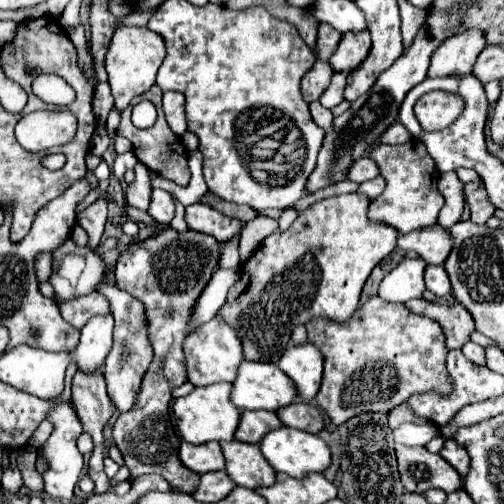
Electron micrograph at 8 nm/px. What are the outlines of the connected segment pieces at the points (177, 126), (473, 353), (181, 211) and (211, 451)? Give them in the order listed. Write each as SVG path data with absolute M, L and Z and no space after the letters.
M164 92L164 114L176 136L182 138L186 132L186 116L184 116L184 96L180 92Z
M468 342L466 346L464 346L464 356L468 358L468 360L472 360L474 364L486 364L486 360L484 360L484 348L482 346L478 346L478 344L474 344L474 342Z
M174 198L175 203L175 216L170 223L170 227L174 228L178 232L185 232L188 230L188 226L185 221L185 206Z
M182 442L180 460L184 462L184 466L188 466L190 470L194 470L198 474L224 470L224 466L226 466L226 460L222 456L222 448L218 442L200 444L200 446Z

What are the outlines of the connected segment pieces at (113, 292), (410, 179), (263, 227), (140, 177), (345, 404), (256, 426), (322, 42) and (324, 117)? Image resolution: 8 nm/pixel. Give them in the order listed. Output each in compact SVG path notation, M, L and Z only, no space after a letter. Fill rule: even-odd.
M104 282L104 284L100 284L100 288L96 288L96 292L104 294L110 302L112 312L116 312L114 346L104 362L104 378L106 378L106 386L108 386L108 396L114 402L118 412L128 412L138 398L144 372L148 370L148 366L152 362L152 346L148 340L148 320L146 320L142 302L136 300L132 294L116 288L114 284Z
M410 140L402 146L378 144L368 156L380 166L380 174L386 178L386 190L370 204L370 218L394 226L400 234L434 226L438 222L438 212L444 206L444 198L436 188L440 172L424 150L424 144L420 140Z
M256 216L254 220L244 222L242 234L240 234L240 260L242 260L242 264L256 252L258 244L262 244L262 240L276 230L278 230L278 222L272 218L266 218L266 216Z
M136 164L134 166L134 182L128 184L126 188L126 204L136 206L140 210L148 210L148 202L150 202L150 182L148 182L148 168L144 168L144 164Z
M372 296L364 306L360 306L344 324L318 316L318 320L308 320L308 340L320 348L324 354L324 378L320 392L316 394L318 406L332 418L334 424L344 424L352 416L364 412L384 412L388 414L398 404L406 402L408 396L436 390L448 394L452 384L446 374L446 338L438 322L410 312L404 304L390 304Z
M242 412L236 440L246 444L260 444L260 440L274 428L284 426L276 412Z
M320 24L320 28L318 28L318 44L316 44L318 58L328 60L332 56L332 52L336 50L336 44L340 42L340 38L342 38L342 34L336 32L330 24Z
M312 102L312 104L310 104L310 112L312 112L312 118L316 120L316 124L318 124L320 128L326 130L326 128L332 126L334 116L332 116L330 110L326 110L324 106L320 106L320 102Z

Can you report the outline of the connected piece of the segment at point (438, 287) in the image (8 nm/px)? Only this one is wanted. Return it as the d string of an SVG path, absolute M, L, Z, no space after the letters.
M426 266L426 270L424 270L424 284L438 298L442 298L442 296L446 296L446 294L452 292L448 274L446 274L446 270L442 266Z

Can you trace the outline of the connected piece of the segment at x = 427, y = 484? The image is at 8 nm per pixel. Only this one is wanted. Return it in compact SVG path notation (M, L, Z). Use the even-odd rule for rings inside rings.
M396 444L398 470L402 476L402 484L408 492L424 492L428 488L440 488L446 494L460 488L462 478L454 468L440 456L428 452L424 446L404 446Z

